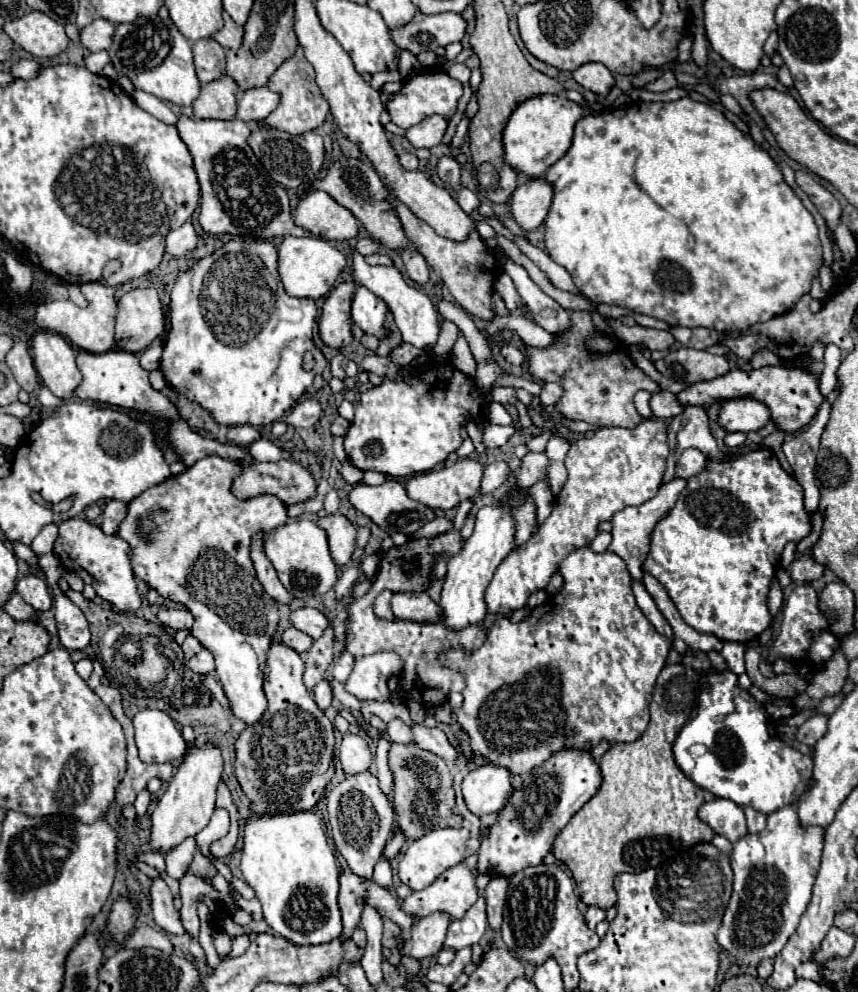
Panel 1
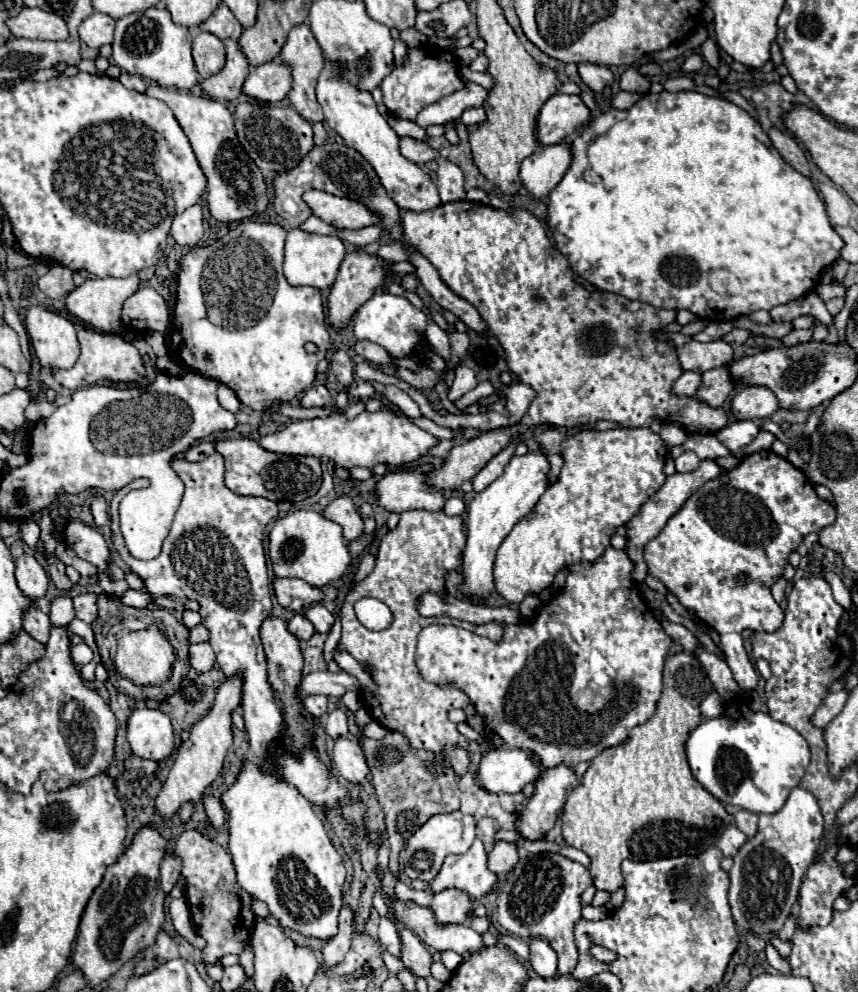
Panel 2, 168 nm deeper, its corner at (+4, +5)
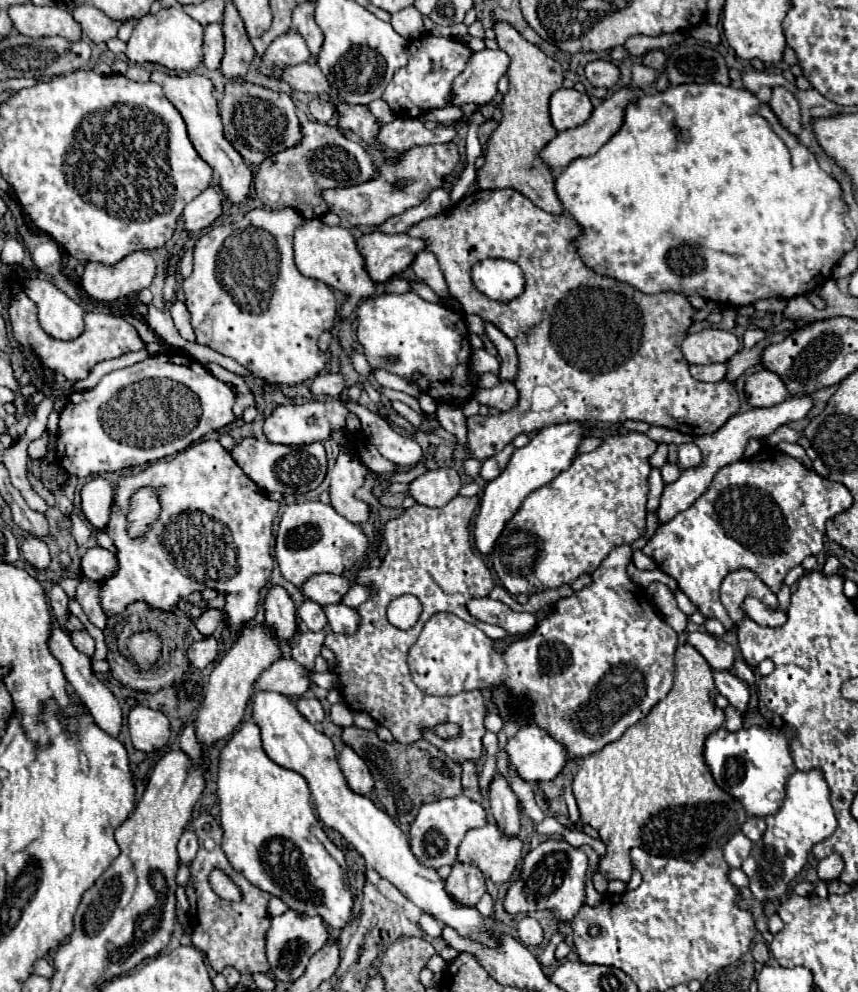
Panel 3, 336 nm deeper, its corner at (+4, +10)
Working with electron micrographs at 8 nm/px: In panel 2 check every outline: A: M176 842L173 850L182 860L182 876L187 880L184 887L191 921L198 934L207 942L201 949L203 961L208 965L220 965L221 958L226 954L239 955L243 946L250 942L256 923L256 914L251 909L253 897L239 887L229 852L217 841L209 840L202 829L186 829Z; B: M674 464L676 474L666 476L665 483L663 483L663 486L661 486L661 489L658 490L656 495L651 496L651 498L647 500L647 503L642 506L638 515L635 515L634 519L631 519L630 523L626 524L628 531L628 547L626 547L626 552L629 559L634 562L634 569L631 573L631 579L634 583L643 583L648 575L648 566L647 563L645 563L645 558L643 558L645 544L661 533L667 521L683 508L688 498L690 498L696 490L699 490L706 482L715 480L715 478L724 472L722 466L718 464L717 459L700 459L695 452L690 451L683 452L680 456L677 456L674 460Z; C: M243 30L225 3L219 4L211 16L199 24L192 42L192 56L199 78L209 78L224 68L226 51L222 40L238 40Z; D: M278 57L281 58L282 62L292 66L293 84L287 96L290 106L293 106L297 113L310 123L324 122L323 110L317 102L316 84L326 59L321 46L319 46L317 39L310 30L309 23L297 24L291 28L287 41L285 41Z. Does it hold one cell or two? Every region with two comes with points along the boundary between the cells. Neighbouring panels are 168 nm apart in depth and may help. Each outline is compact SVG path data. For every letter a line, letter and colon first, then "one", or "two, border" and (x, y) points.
A: one
B: two, border (700, 459), (694, 470), (676, 473)
C: two, border (197, 31), (209, 31), (221, 41)
D: one

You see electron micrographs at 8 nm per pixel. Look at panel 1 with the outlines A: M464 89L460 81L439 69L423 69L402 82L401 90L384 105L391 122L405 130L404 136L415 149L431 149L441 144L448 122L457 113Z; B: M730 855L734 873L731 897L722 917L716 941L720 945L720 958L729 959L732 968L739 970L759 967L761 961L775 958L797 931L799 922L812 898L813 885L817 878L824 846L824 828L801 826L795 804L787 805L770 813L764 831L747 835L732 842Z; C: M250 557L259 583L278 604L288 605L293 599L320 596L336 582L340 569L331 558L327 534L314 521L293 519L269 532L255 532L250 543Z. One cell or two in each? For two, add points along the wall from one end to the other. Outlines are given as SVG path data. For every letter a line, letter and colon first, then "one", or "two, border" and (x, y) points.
A: two, border (447, 122), (439, 115), (430, 115), (425, 116), (405, 130)
B: one
C: two, border (265, 533), (263, 535), (264, 552), (276, 572), (278, 580), (294, 598)

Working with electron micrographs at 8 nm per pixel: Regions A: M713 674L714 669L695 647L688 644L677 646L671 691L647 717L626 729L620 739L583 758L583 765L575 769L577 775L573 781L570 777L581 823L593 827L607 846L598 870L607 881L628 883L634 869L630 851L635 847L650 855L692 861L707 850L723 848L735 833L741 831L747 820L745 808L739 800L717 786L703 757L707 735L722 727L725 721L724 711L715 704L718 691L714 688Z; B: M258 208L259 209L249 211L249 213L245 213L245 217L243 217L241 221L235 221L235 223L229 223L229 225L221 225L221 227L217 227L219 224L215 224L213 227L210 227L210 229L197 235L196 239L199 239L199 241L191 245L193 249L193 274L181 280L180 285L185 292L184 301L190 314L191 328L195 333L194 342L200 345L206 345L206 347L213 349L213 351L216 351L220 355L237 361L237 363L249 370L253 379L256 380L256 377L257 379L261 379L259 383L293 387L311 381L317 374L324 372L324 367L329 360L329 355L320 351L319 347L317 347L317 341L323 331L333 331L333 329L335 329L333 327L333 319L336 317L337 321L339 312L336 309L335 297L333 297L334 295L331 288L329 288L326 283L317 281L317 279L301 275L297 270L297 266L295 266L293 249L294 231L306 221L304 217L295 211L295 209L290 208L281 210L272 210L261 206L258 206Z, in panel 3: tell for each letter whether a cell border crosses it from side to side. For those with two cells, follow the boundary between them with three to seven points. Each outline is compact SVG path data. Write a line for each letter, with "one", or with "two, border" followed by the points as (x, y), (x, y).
A: one
B: one

